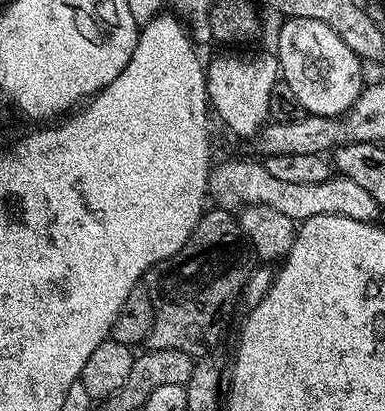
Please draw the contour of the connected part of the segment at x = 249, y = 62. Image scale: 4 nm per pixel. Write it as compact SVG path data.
M219 54L212 62L206 63L205 69L207 71L207 97L209 99L210 109L213 111L214 117L219 118L236 134L239 138L248 138L248 140L254 139L258 135L259 131L263 129L265 123L269 118L269 92L271 91L271 85L277 81L277 62L274 57L271 58L267 54Z

